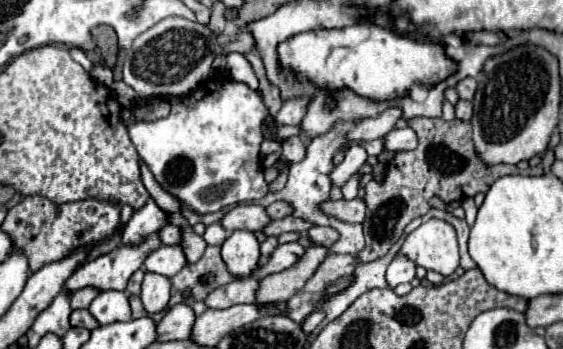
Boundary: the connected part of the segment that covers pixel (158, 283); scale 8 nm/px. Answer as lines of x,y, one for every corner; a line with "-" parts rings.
145,271
143,277
143,291
141,291
141,301
145,305
145,309
153,315
157,311
163,311
167,307
169,301
169,289
171,289
171,281
165,275
159,273
151,273

